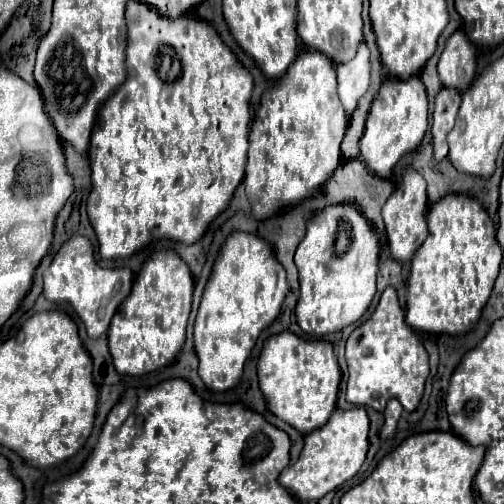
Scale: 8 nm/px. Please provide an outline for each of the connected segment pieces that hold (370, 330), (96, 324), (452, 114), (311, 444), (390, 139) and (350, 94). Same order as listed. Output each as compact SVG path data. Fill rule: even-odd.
M387 287L383 291L373 315L349 335L345 359L349 365L349 403L383 411L387 401L391 397L397 397L405 411L413 411L421 401L425 379L429 375L429 359L423 343L405 323L405 315L399 307L397 293L393 287Z
M73 235L67 239L57 255L51 261L49 273L43 275L45 281L45 291L43 295L57 303L57 301L67 301L73 305L77 315L87 327L87 335L91 339L97 339L107 333L107 327L111 323L111 317L115 309L121 305L121 301L129 295L131 285L133 285L133 275L129 269L103 269L93 261L93 249L89 239L81 235Z
M441 87L441 91L435 97L435 111L433 111L433 147L435 147L435 159L443 161L447 157L447 141L445 137L455 125L457 109L461 103L461 93L453 91L451 87Z
M363 407L349 411L335 409L325 427L305 435L305 447L301 451L299 461L283 469L283 473L279 475L279 483L299 501L311 501L327 495L329 491L333 491L335 487L343 485L353 475L357 475L357 471L361 469L369 449L367 433L369 433L369 417Z
M413 75L407 81L391 77L387 79L379 95L375 95L371 111L367 115L367 127L361 137L361 159L375 175L389 177L395 163L409 151L415 151L427 131L427 93L423 81Z
M361 43L355 51L355 57L347 63L337 65L337 83L339 83L339 99L347 111L353 113L357 101L369 87L369 49Z

